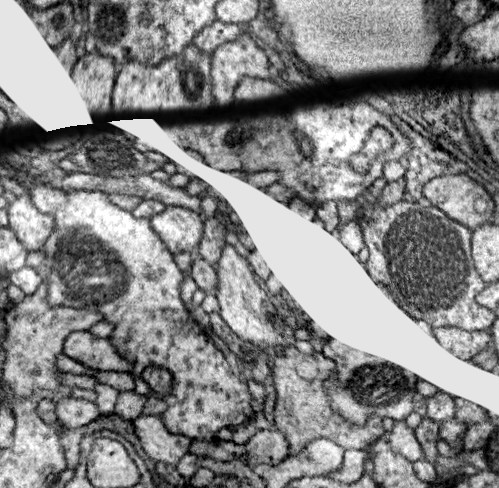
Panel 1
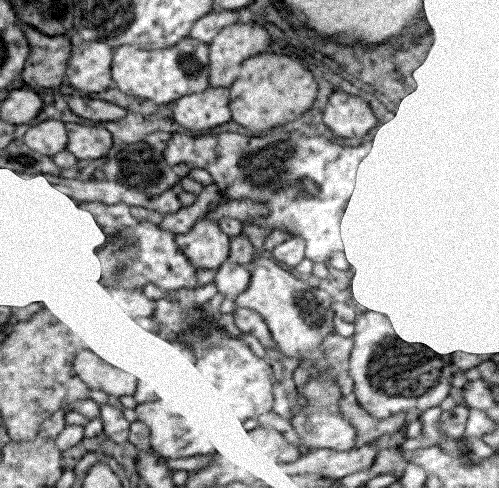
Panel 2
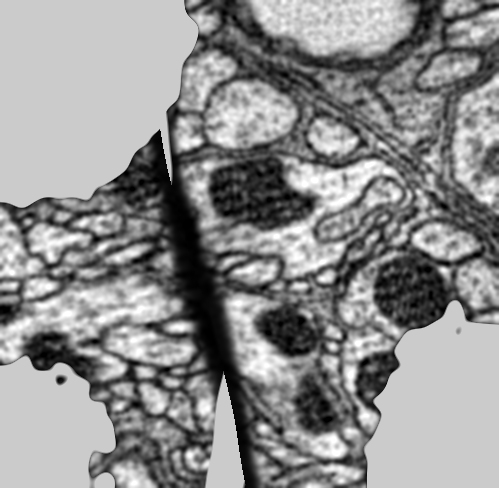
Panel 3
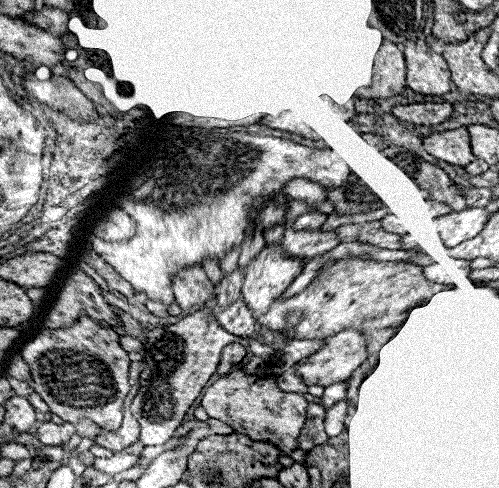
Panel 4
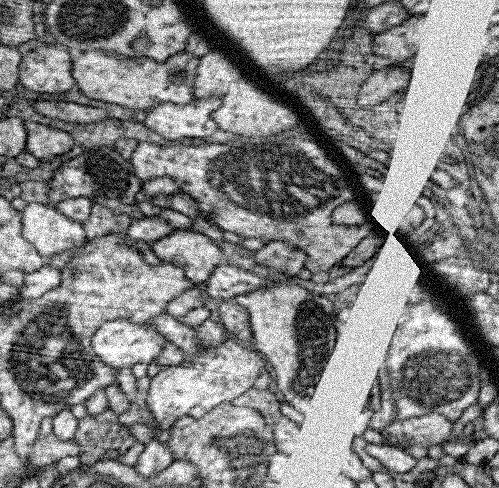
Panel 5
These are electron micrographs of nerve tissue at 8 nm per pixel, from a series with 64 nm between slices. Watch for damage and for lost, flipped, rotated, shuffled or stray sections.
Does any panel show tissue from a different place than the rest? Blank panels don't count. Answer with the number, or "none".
none

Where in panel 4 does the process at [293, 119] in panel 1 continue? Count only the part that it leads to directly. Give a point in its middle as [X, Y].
[176, 176]

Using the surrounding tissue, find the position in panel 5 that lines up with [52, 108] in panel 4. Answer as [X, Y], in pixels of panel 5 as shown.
[397, 90]

